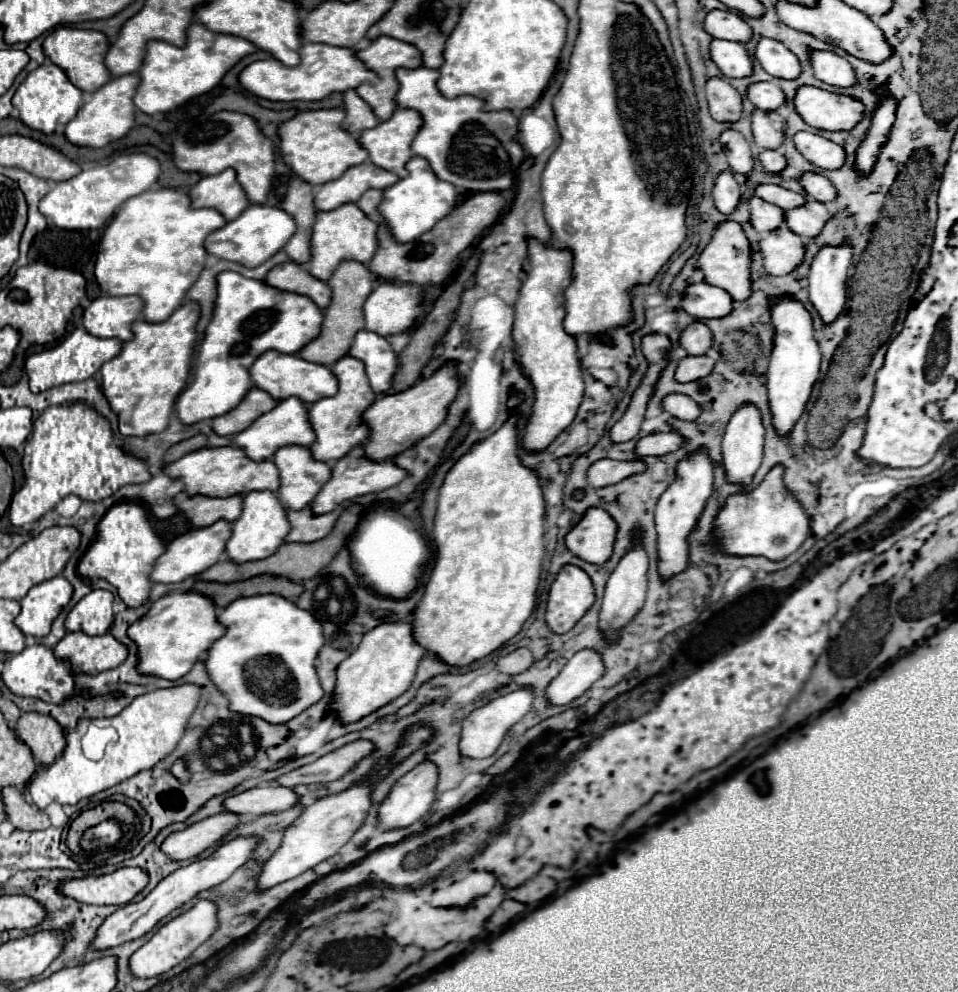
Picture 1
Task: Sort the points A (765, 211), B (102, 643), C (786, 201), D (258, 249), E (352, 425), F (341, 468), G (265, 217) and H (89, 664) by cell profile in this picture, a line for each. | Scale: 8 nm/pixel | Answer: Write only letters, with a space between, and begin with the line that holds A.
A
B H
C
D G
E
F

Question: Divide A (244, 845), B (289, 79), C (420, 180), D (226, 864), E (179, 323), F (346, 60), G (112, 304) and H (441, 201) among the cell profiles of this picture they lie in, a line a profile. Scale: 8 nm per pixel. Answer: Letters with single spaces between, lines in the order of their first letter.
A D
B F
C H
E
G

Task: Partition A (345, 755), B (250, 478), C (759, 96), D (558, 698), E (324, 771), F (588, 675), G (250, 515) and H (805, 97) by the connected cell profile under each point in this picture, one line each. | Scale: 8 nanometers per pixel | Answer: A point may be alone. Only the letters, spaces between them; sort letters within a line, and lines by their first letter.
A E
B
C
D F
G
H

